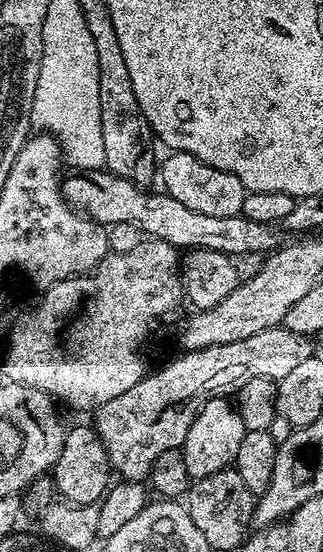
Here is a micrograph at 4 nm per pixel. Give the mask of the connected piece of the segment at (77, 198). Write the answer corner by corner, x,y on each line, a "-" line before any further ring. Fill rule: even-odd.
76,171
73,174
73,177
63,178
64,198
77,213
82,213
91,221
97,221
105,227
116,223
133,222
149,238
170,243
176,246
177,250
209,249
226,253
233,259
240,259
243,253
267,255
282,245
282,239
275,233
272,225
263,225
242,215
239,217
198,215
198,211
190,211
190,207
178,203
178,199
174,199
169,193
163,191
148,193
152,191
122,179
117,173
100,171
92,176

